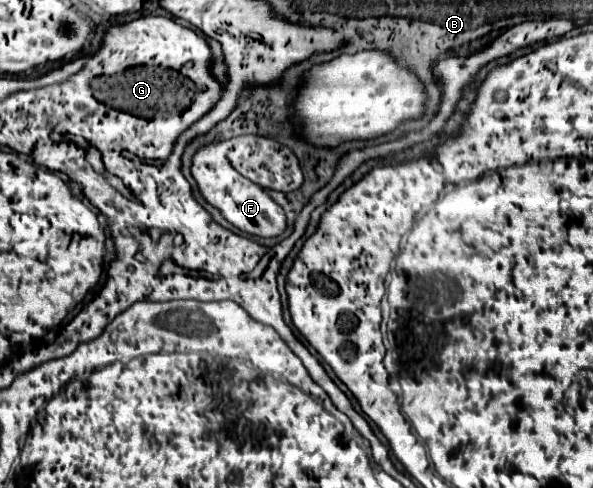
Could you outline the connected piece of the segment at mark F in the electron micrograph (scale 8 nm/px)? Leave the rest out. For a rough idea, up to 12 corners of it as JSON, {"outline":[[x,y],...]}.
{"outline":[[226,141],[200,147],[190,173],[228,223],[256,237],[286,231],[284,209],[242,177]]}

